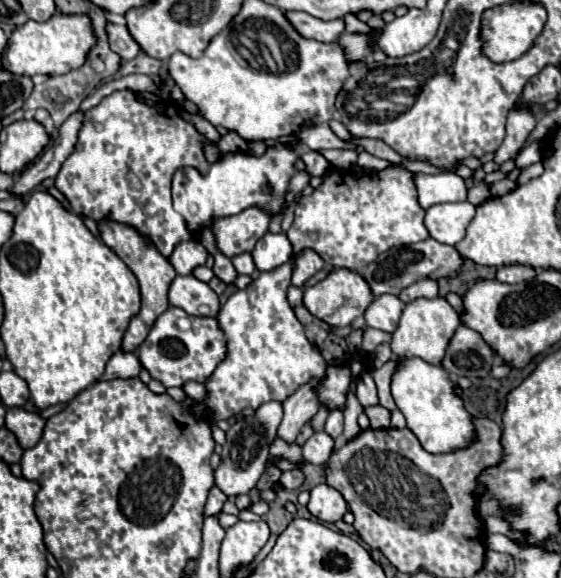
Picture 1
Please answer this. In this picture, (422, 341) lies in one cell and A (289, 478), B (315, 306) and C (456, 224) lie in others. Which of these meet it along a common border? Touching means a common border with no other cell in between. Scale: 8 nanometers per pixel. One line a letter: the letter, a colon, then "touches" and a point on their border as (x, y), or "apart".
A: apart
B: apart
C: apart

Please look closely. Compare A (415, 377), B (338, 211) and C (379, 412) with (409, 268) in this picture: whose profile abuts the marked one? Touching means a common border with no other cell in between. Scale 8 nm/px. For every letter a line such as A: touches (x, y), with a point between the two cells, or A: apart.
A: apart
B: touches (391, 248)
C: apart

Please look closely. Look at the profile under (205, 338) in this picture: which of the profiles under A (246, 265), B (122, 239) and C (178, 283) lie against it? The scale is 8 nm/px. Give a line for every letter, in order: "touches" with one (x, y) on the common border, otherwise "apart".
A: apart
B: touches (151, 327)
C: touches (180, 308)

